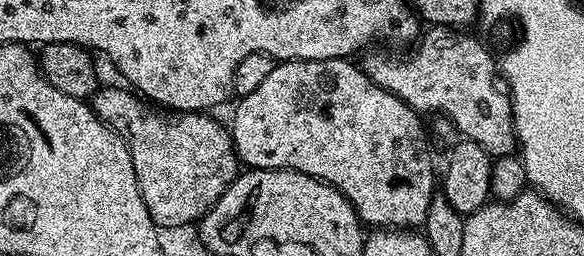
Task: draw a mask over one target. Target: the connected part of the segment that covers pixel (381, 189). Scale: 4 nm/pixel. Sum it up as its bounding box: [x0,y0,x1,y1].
[229,58,436,230]

